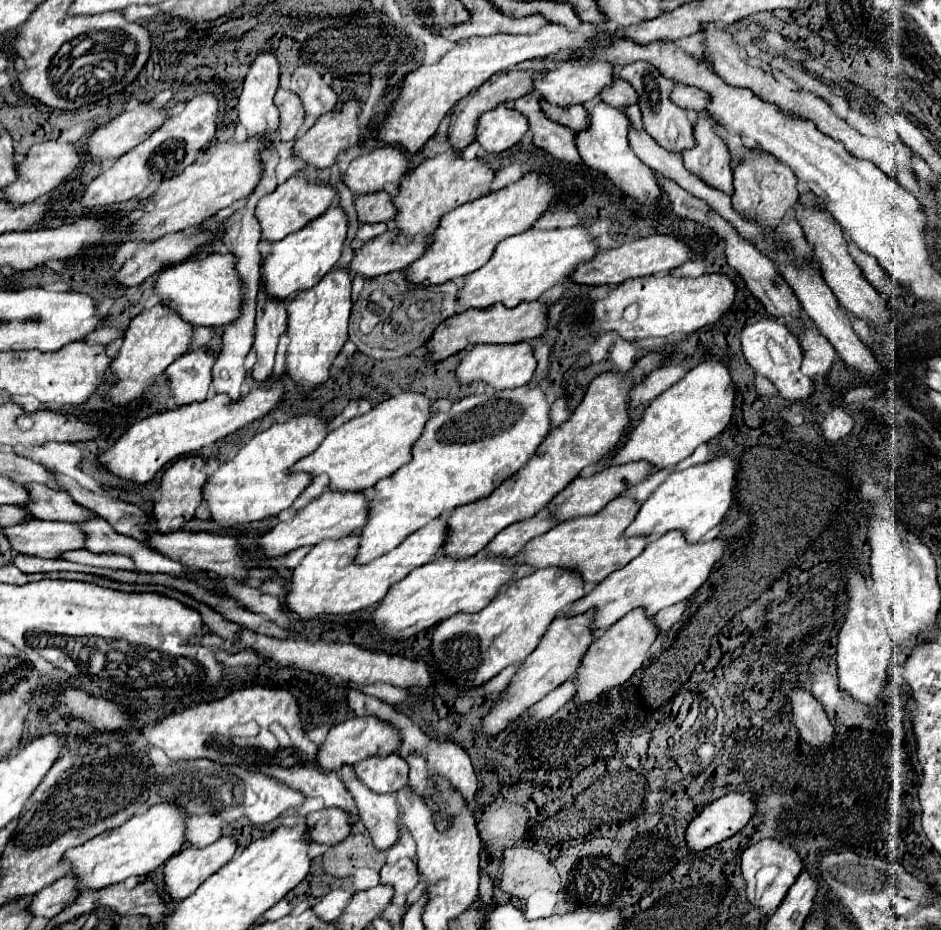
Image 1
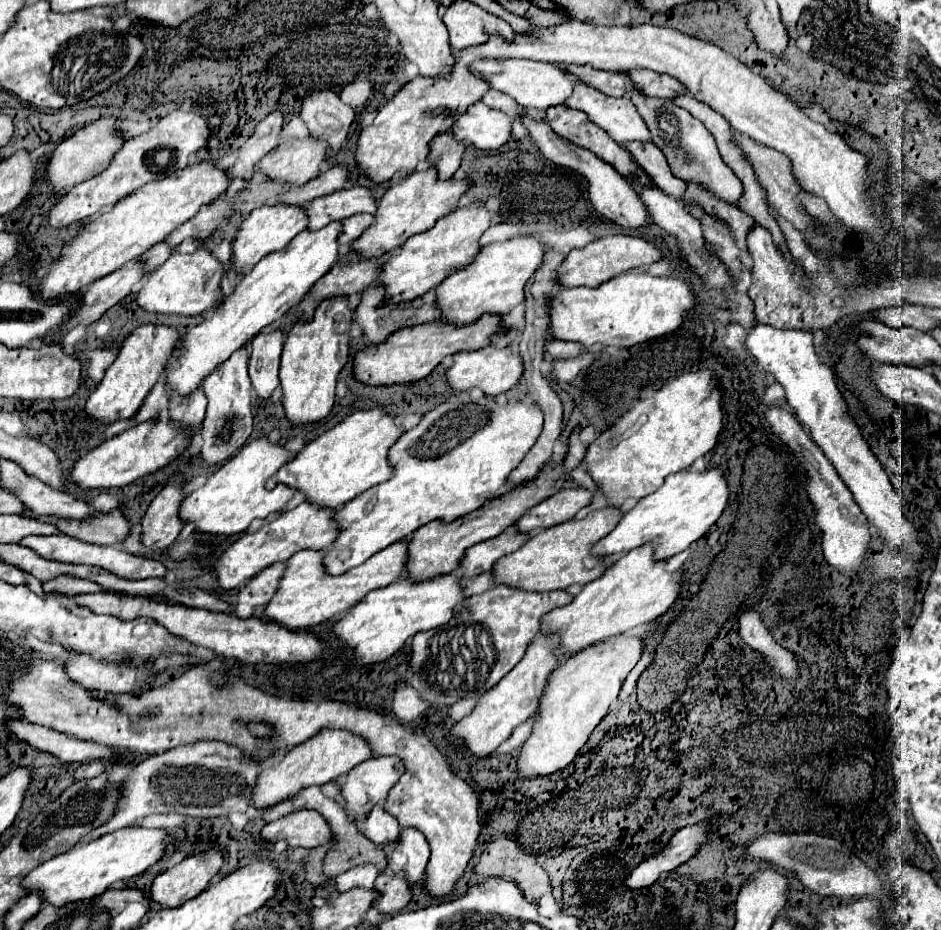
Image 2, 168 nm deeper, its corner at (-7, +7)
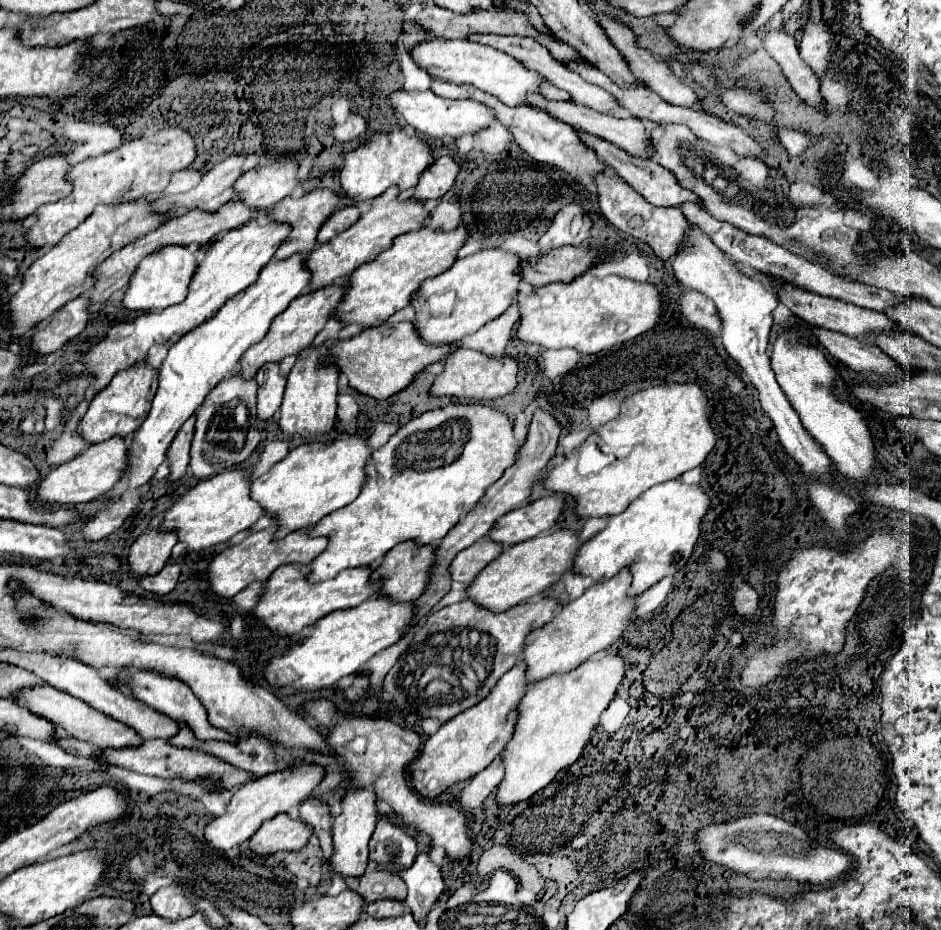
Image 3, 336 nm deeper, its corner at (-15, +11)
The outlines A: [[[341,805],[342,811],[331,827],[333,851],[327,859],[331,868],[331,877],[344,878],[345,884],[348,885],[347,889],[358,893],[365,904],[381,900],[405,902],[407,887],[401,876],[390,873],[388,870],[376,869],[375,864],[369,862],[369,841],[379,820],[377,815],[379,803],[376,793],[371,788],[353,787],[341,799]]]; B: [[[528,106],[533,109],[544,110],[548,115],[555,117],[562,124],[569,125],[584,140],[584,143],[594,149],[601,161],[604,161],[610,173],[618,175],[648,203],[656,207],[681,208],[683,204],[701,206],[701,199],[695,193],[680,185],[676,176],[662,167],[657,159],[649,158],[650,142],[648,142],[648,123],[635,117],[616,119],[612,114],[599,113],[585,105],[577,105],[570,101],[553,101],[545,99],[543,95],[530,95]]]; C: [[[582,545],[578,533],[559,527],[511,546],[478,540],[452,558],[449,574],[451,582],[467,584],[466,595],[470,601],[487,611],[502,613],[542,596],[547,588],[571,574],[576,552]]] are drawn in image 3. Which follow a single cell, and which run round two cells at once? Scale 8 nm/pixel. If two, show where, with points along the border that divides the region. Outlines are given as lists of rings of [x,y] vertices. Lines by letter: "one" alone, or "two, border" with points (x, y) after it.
A: two, border (370, 863), (361, 876), (346, 876), (344, 878)
B: two, border (577, 131), (581, 130), (594, 134), (615, 144), (629, 154), (648, 158)
C: two, border (505, 546), (486, 566), (467, 584)

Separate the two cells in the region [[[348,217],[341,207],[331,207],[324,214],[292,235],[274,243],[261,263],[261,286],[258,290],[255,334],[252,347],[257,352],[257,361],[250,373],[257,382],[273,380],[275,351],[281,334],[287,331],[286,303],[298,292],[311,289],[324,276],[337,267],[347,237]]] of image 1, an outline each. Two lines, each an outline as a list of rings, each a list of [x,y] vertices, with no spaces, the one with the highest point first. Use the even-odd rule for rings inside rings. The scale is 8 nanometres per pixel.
[[[331,207],[324,214],[292,235],[274,243],[261,263],[261,287],[268,300],[291,301],[298,292],[311,289],[337,267],[347,237],[348,217],[341,207]]]
[[[259,287],[252,345],[257,352],[257,361],[250,370],[253,380],[257,382],[273,380],[275,351],[281,334],[287,331],[286,303],[286,301],[268,300],[263,287]]]

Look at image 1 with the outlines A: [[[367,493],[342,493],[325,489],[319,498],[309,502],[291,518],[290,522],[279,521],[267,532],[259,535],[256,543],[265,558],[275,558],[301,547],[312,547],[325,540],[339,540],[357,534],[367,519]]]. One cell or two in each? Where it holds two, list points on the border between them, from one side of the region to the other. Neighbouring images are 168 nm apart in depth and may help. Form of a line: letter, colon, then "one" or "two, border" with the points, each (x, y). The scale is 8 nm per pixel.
A: one

